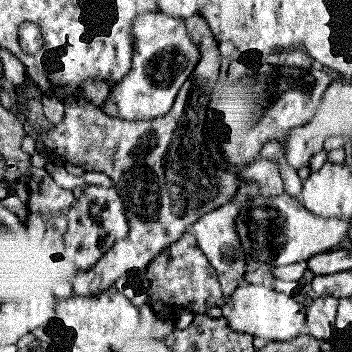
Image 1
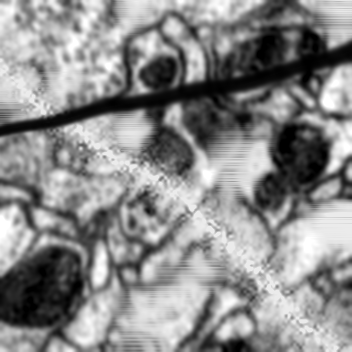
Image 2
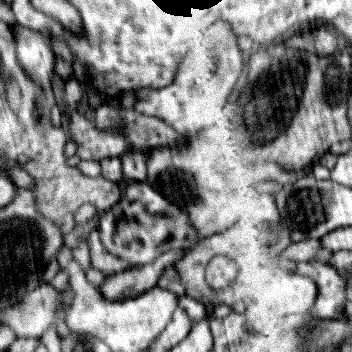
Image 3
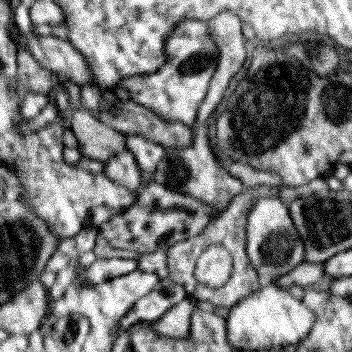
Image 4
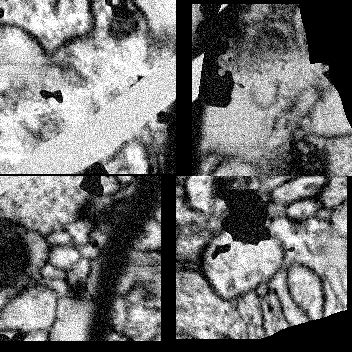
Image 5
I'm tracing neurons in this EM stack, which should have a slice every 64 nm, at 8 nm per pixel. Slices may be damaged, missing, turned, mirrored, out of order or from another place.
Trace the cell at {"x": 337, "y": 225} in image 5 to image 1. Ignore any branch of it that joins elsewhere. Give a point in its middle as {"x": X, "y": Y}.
{"x": 321, "y": 325}

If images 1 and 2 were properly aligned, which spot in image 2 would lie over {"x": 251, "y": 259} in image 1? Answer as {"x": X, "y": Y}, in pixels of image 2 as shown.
{"x": 290, "y": 187}

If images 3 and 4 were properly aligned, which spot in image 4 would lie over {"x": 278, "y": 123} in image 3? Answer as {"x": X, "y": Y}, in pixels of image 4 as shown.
{"x": 281, "y": 127}

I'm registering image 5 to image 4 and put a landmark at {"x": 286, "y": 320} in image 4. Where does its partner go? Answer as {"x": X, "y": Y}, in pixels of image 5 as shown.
{"x": 262, "y": 250}

